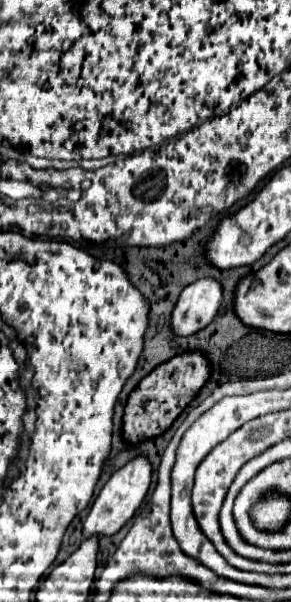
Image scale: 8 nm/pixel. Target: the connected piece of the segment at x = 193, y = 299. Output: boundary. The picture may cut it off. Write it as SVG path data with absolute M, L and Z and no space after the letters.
M200 278L188 284L172 312L172 328L178 336L190 336L206 328L218 314L224 286L216 278Z

